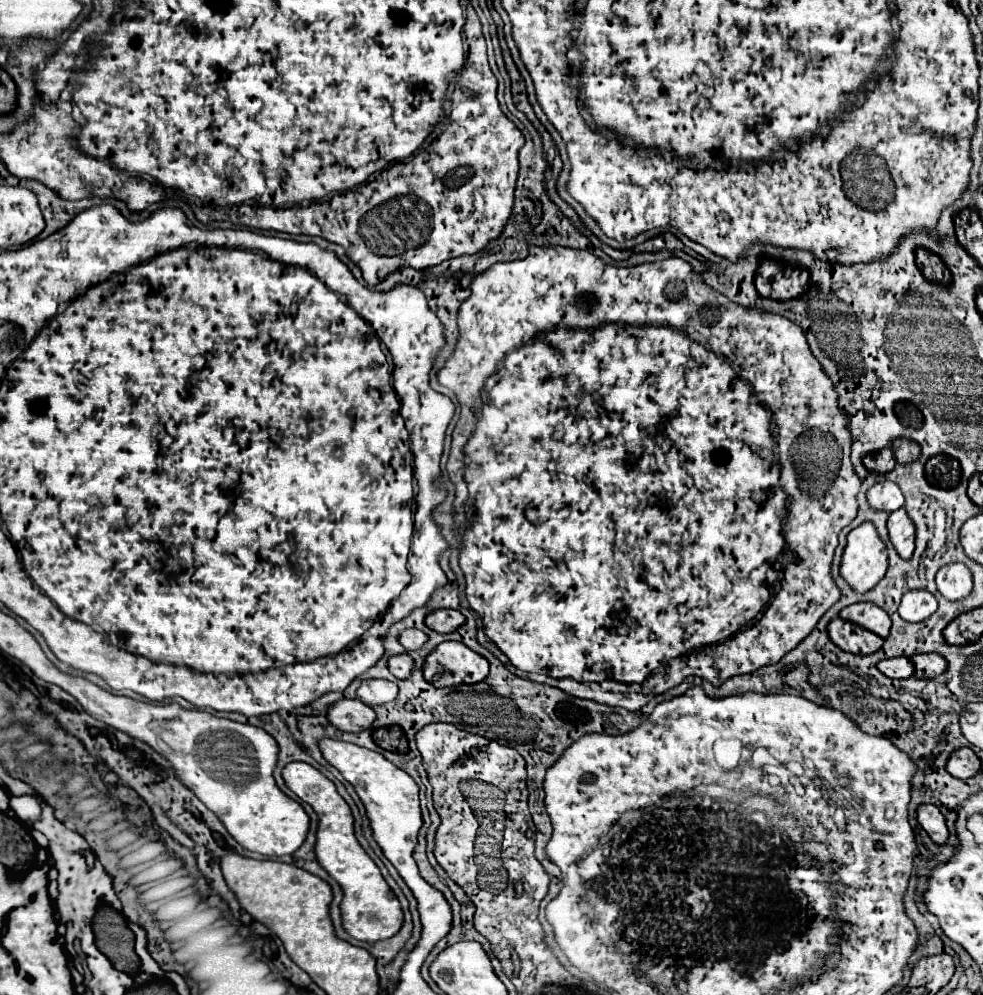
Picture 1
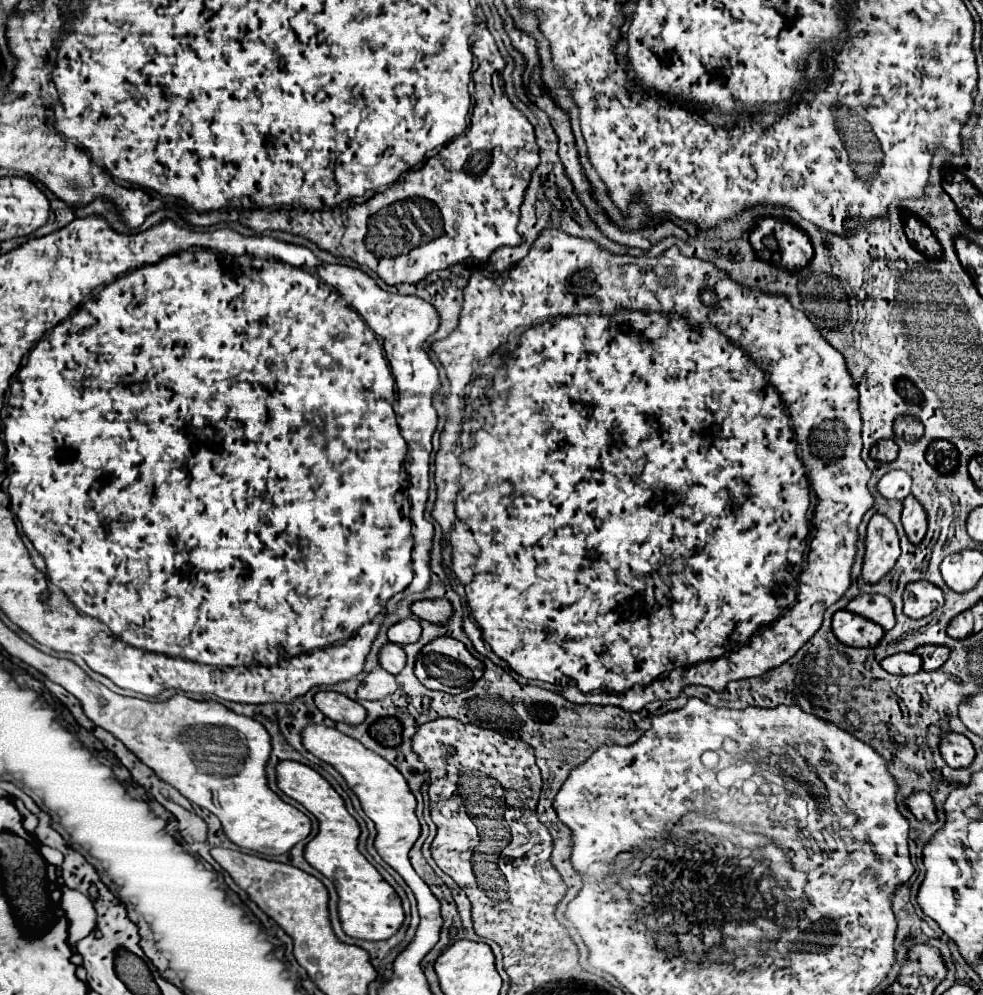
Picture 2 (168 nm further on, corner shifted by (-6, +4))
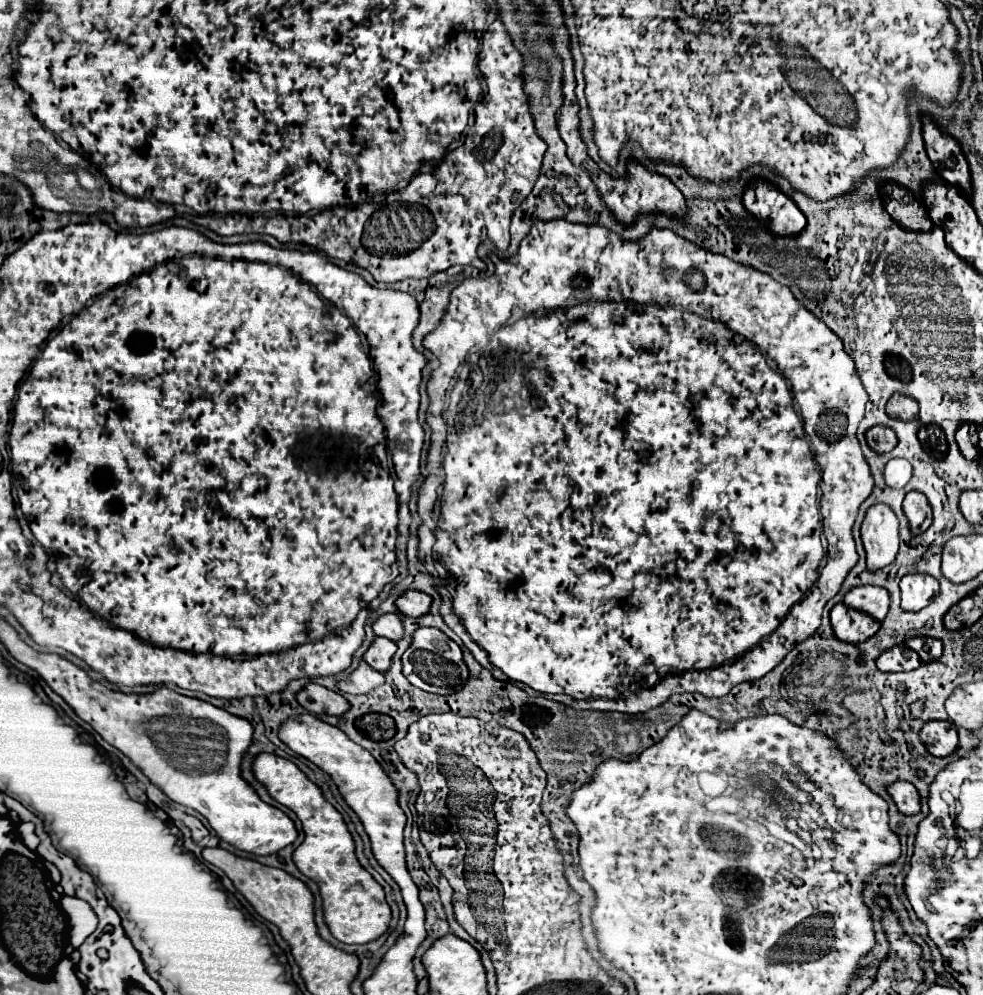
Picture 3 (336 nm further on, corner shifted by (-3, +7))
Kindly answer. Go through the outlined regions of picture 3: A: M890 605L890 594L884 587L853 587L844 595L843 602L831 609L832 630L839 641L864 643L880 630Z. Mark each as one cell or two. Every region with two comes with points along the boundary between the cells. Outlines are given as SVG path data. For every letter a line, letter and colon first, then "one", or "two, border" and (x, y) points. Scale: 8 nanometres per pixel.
A: two, border (842, 602), (851, 608), (861, 610), (873, 616), (880, 622)

